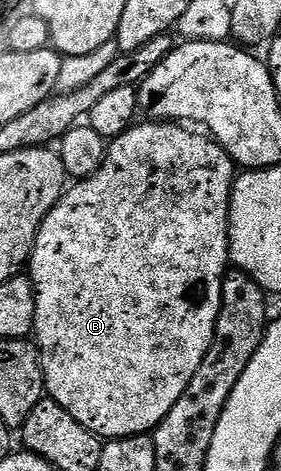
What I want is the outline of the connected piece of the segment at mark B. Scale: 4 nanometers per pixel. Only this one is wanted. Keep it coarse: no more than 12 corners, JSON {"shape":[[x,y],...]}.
{"shape":[[138,122],[30,252],[45,395],[153,433],[214,340],[234,161]]}

